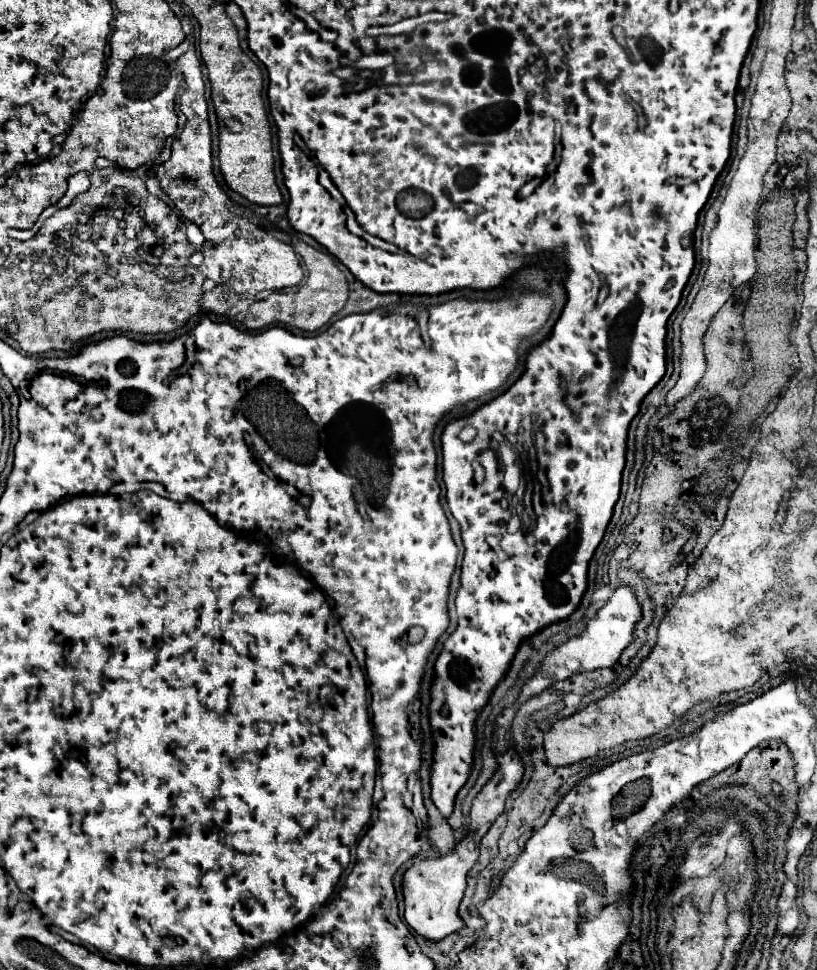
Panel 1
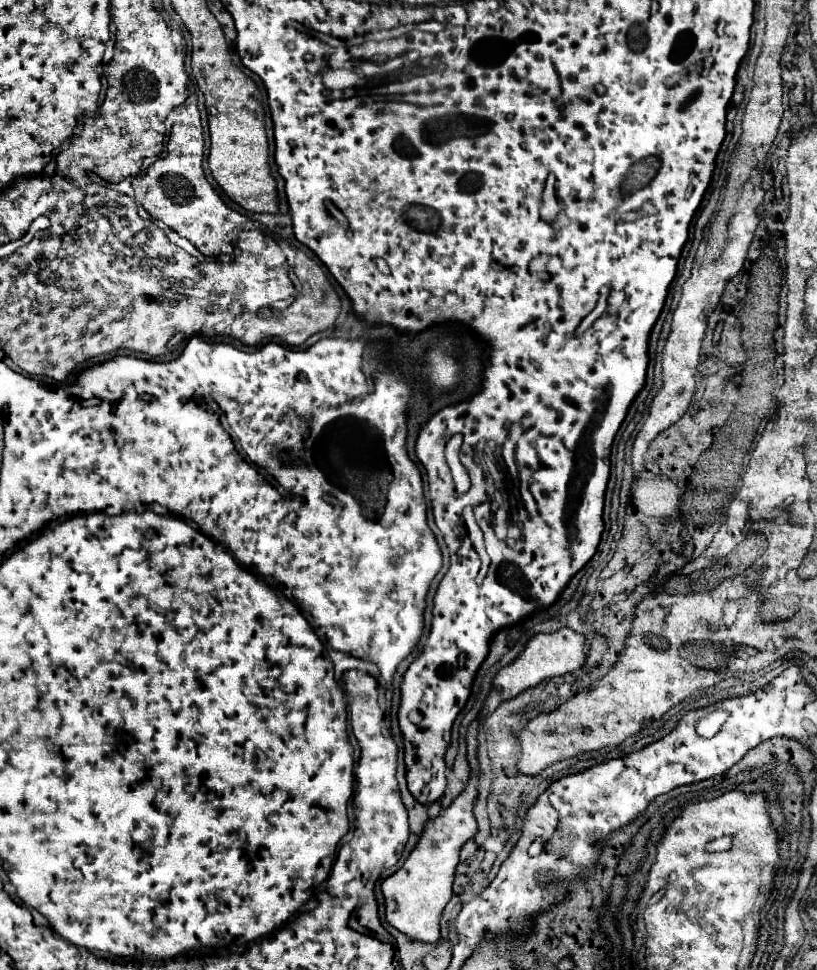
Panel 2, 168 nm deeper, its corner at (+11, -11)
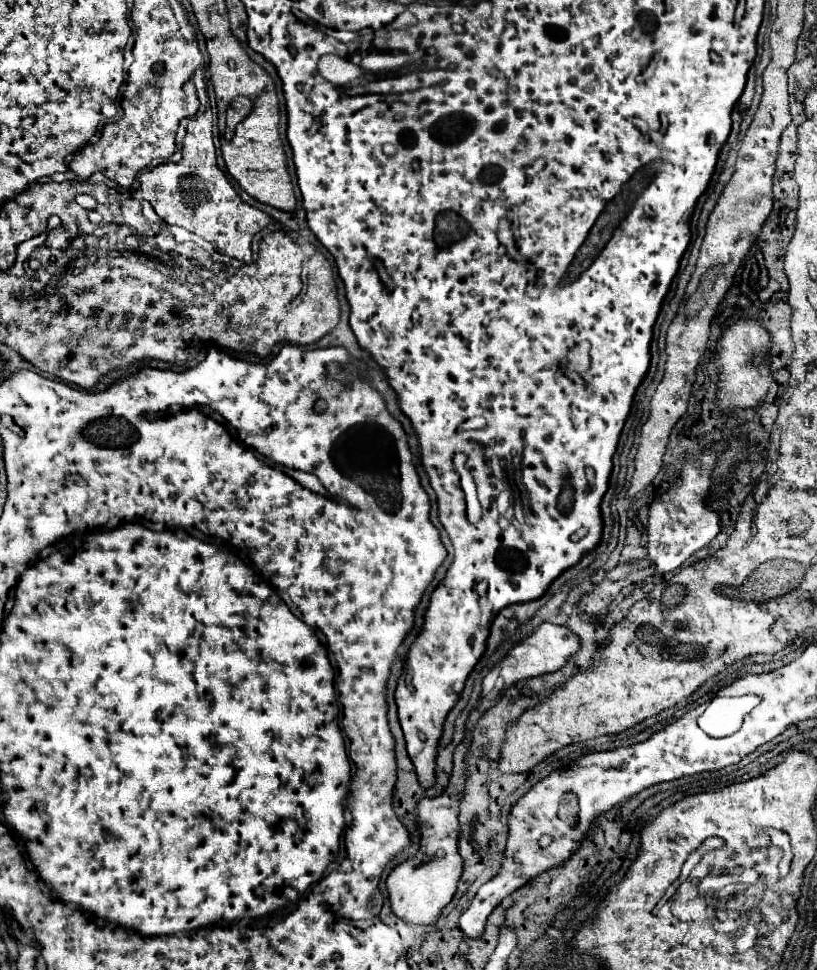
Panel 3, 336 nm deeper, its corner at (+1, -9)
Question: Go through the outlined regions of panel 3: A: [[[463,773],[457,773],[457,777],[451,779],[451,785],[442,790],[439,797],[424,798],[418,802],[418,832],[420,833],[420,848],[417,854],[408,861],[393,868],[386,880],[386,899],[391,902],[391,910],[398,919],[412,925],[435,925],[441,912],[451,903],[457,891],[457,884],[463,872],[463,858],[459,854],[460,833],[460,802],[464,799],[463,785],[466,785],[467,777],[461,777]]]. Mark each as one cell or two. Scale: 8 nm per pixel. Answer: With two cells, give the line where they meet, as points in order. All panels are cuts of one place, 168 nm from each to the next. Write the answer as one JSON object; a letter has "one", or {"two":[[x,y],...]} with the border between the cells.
{"A":"one"}

